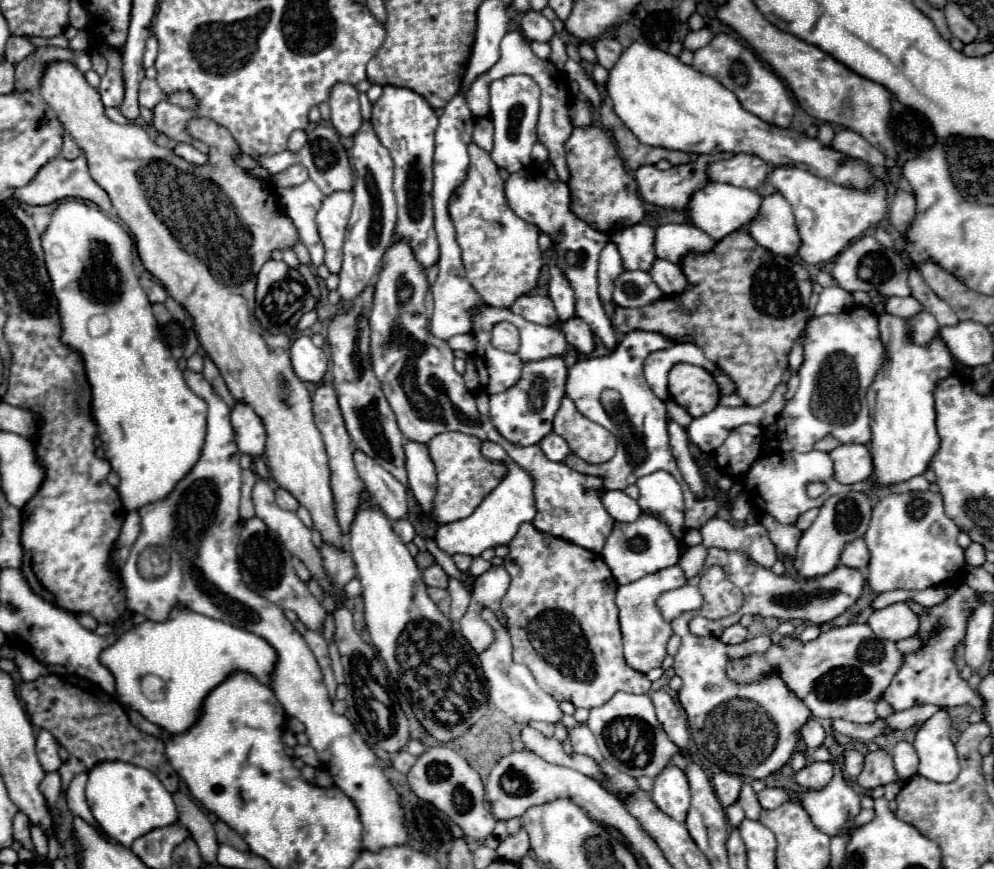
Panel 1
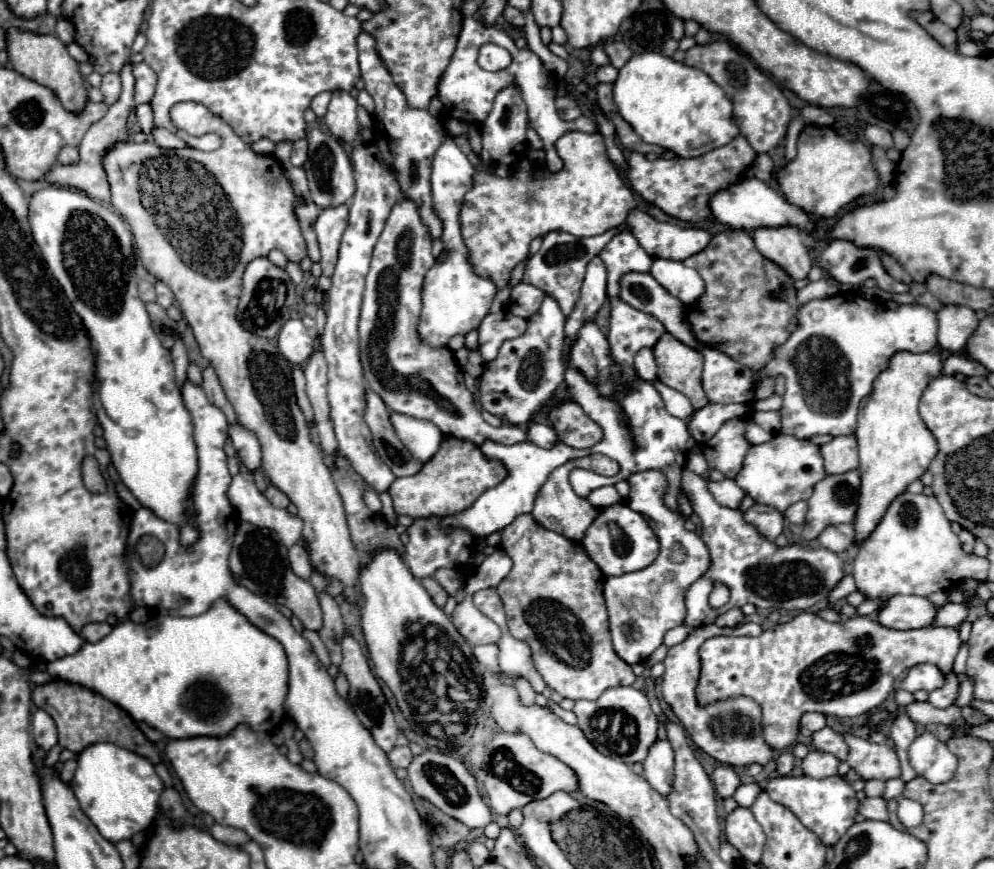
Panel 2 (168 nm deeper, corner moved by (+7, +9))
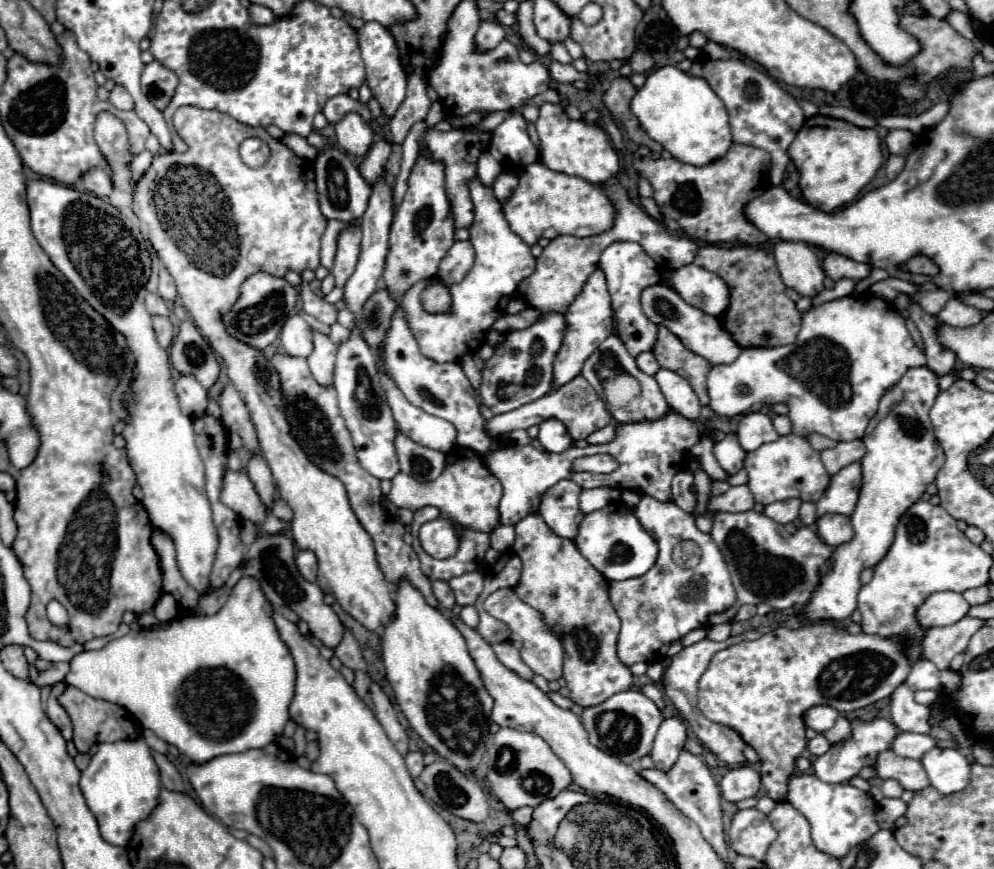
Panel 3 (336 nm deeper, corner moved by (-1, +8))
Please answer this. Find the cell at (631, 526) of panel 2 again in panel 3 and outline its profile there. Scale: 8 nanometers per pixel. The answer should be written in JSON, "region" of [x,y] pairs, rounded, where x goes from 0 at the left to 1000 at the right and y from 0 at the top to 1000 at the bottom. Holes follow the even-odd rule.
{"region":[[[618,578],[610,585],[590,591],[581,608],[581,617],[577,619],[577,628],[614,670],[642,665],[650,661],[658,651],[662,640],[662,626],[644,605],[636,585],[626,582],[626,578]]]}

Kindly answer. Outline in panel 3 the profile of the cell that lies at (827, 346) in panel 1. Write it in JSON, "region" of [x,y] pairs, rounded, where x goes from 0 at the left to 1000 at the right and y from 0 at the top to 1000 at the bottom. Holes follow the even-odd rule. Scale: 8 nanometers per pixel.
{"region":[[[875,338],[851,341],[809,359],[807,380],[799,396],[781,400],[748,400],[736,419],[718,421],[711,433],[713,468],[724,479],[742,479],[763,467],[789,463],[795,470],[797,497],[801,502],[811,504],[817,497],[823,497],[831,504],[853,509],[869,502],[875,481],[883,474],[883,463],[889,451],[903,442],[911,426],[922,421],[932,421],[932,410],[915,389],[915,382],[899,352]]]}

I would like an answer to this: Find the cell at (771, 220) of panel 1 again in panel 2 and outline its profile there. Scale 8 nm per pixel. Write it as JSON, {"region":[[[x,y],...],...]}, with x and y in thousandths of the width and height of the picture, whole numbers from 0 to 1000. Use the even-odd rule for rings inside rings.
{"region":[[[799,259],[763,261],[757,266],[763,289],[793,312],[795,319],[807,321],[813,316],[817,300],[807,277],[807,266]]]}

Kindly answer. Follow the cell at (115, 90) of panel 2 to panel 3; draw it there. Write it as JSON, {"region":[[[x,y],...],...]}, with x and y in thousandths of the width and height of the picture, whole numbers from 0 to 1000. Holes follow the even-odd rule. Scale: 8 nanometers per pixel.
{"region":[[[115,99],[115,104],[111,106],[111,117],[119,124],[119,127],[135,127],[135,117],[131,113],[131,108],[127,106],[125,99]]]}

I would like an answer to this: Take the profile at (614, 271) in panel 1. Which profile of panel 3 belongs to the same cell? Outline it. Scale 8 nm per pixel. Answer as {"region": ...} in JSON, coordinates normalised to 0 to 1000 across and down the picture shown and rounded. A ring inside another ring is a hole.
{"region":[[[600,308],[594,320],[590,322],[586,336],[579,341],[579,345],[573,350],[571,359],[567,361],[569,366],[569,384],[567,384],[567,394],[565,400],[561,403],[561,410],[557,414],[557,435],[555,435],[555,446],[563,446],[569,440],[573,440],[575,435],[579,435],[586,426],[588,414],[602,400],[602,396],[606,391],[610,391],[610,387],[616,384],[616,375],[618,375],[618,366],[616,366],[616,352],[614,352],[614,338],[610,334],[610,320],[608,313],[604,308]]]}

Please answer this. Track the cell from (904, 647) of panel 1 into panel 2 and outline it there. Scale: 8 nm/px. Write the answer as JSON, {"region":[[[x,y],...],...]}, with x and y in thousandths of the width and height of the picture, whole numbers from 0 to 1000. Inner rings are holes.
{"region":[[[952,694],[944,701],[944,708],[940,710],[938,722],[964,722],[974,708],[974,701],[964,694]]]}

